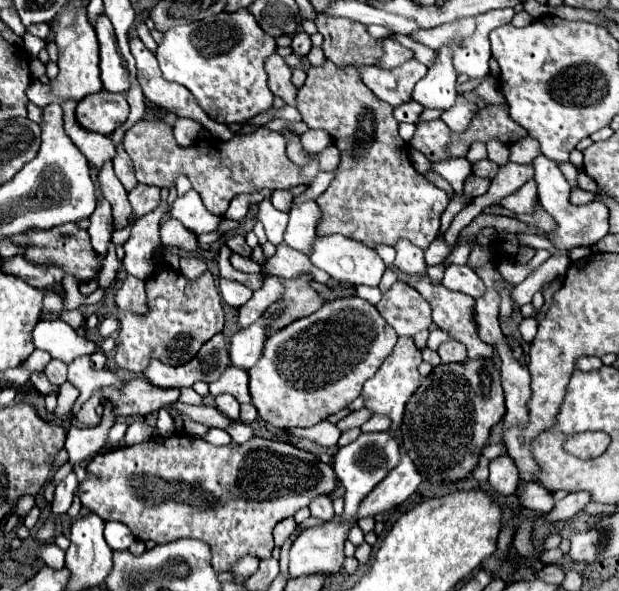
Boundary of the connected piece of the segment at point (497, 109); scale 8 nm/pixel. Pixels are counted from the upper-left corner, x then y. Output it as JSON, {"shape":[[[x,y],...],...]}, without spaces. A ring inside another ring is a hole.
{"shape":[[[488,105],[472,119],[461,139],[468,146],[476,141],[486,143],[493,138],[510,145],[512,139],[520,139],[524,135],[526,129],[508,117],[506,105]]]}

